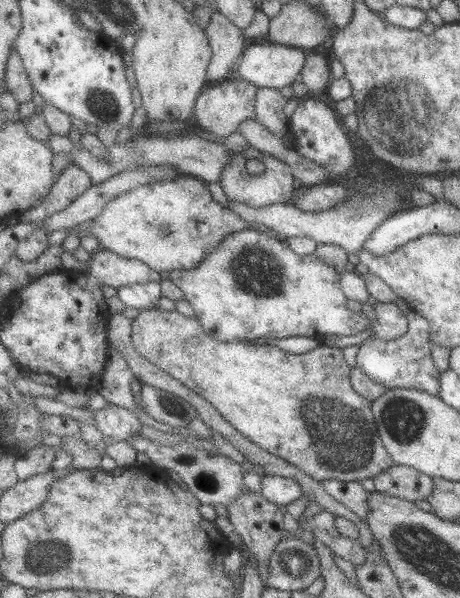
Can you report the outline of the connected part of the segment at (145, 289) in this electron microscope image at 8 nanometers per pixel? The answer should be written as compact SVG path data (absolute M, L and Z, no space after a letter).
M165 274L159 276L159 280L153 282L141 282L141 284L129 284L117 288L117 297L126 307L138 310L140 308L155 308L157 300L161 297L159 283L163 281Z

